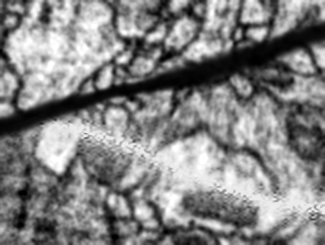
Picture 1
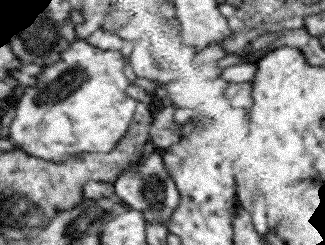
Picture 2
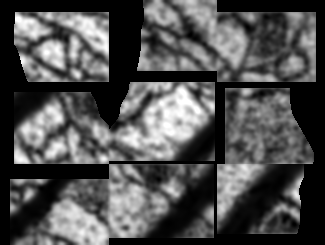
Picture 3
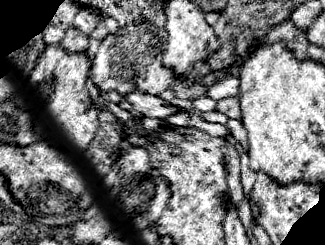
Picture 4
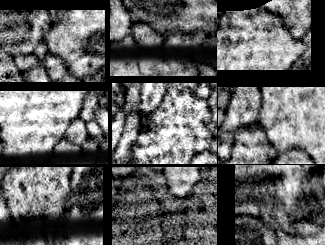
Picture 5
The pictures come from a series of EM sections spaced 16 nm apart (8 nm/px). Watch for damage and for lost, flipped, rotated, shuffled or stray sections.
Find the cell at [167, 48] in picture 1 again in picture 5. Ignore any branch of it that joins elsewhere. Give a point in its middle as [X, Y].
[154, 87]

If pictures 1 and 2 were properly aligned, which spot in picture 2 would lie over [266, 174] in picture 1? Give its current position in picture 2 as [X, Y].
[37, 156]

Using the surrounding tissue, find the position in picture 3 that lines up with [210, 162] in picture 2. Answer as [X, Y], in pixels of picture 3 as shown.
[126, 216]

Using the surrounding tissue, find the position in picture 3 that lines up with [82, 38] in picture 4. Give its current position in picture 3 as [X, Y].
[53, 158]

